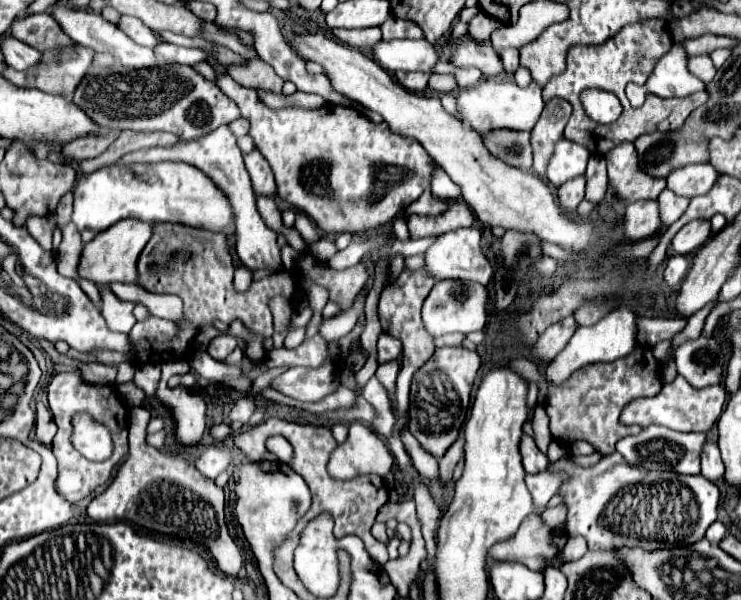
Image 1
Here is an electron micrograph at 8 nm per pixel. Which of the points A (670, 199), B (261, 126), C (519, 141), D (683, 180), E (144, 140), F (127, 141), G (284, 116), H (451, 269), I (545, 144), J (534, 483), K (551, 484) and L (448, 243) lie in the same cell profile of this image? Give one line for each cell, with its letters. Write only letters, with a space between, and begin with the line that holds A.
A
B G
C
D
E F
H L
I
J K

